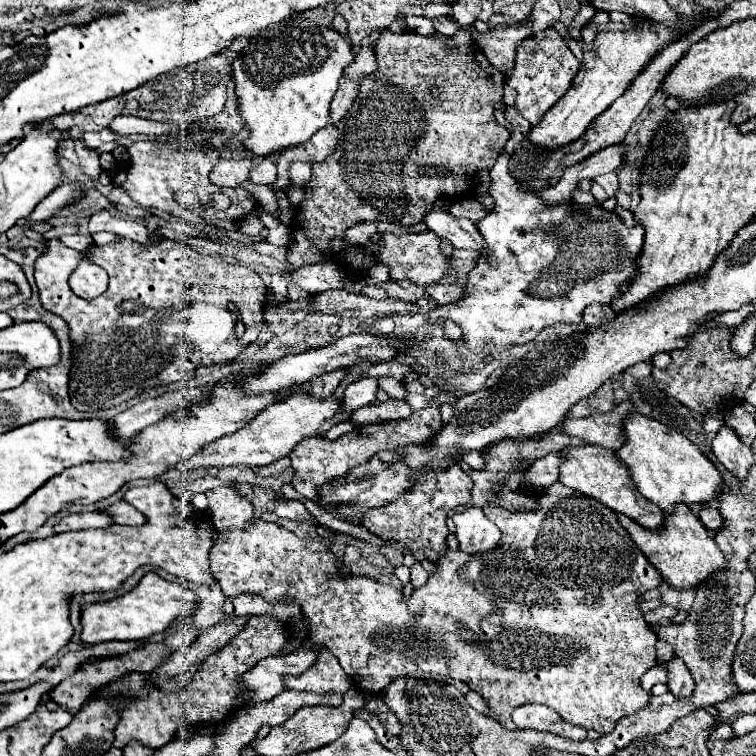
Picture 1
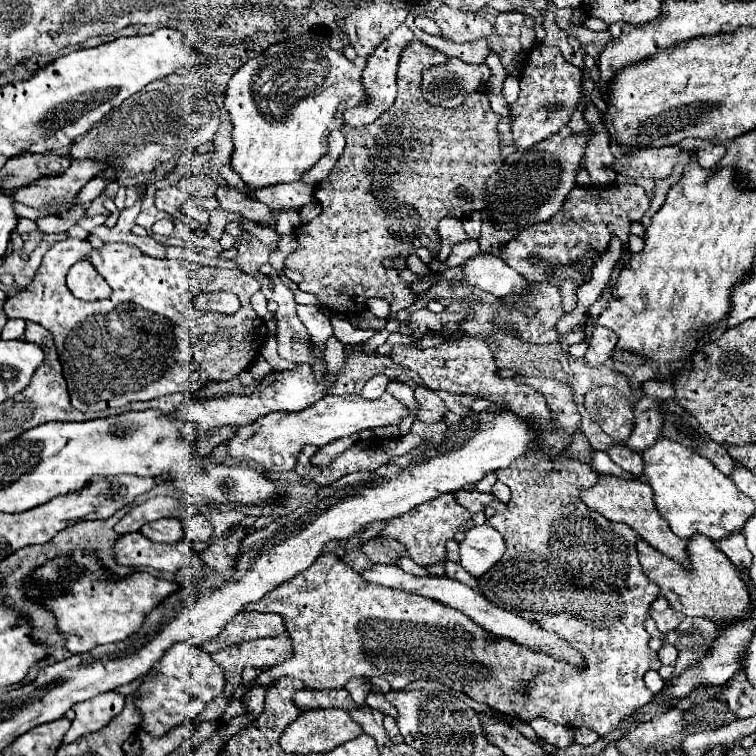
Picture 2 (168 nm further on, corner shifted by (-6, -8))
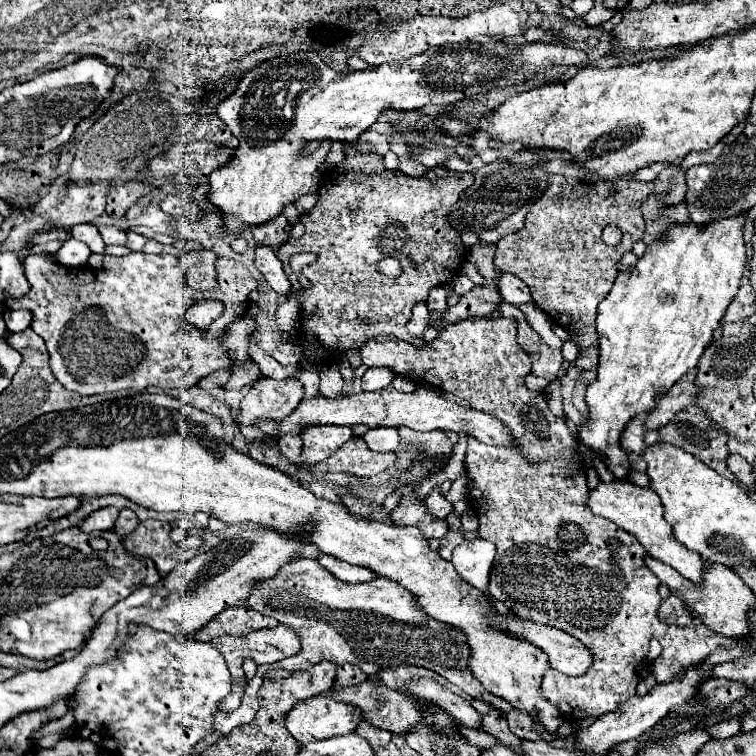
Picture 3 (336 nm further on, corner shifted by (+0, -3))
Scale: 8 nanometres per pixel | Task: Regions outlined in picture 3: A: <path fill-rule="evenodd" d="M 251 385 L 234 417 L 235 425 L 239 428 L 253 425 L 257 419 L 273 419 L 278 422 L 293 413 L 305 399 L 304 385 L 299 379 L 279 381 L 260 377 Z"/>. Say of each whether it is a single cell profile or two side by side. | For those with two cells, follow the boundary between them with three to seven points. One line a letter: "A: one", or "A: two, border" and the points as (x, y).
A: one

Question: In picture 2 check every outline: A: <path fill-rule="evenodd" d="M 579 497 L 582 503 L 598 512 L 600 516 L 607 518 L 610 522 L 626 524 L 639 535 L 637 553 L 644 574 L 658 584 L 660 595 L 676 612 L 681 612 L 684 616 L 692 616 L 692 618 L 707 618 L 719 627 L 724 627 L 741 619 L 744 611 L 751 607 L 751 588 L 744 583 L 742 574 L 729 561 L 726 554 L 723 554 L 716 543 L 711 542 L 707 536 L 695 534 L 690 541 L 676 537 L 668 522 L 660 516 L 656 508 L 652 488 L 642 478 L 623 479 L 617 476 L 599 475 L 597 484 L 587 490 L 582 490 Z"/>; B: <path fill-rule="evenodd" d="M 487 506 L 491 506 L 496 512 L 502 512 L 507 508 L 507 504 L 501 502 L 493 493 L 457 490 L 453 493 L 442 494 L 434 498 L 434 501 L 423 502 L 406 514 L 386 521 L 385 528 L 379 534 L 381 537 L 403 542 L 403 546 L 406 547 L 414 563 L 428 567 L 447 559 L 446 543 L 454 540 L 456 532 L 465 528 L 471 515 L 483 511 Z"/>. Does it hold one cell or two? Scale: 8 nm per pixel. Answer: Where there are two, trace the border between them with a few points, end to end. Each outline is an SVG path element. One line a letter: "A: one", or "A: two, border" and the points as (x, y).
A: two, border (639, 538), (641, 537), (687, 569), (691, 568), (686, 549), (688, 541)
B: two, border (453, 493), (453, 497), (470, 515)

